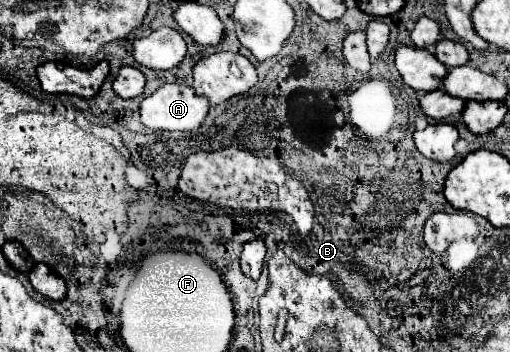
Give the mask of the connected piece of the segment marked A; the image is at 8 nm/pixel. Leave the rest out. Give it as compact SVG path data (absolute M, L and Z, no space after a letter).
M164 84L140 104L140 120L152 130L198 130L208 116L208 98L198 96L192 86Z

